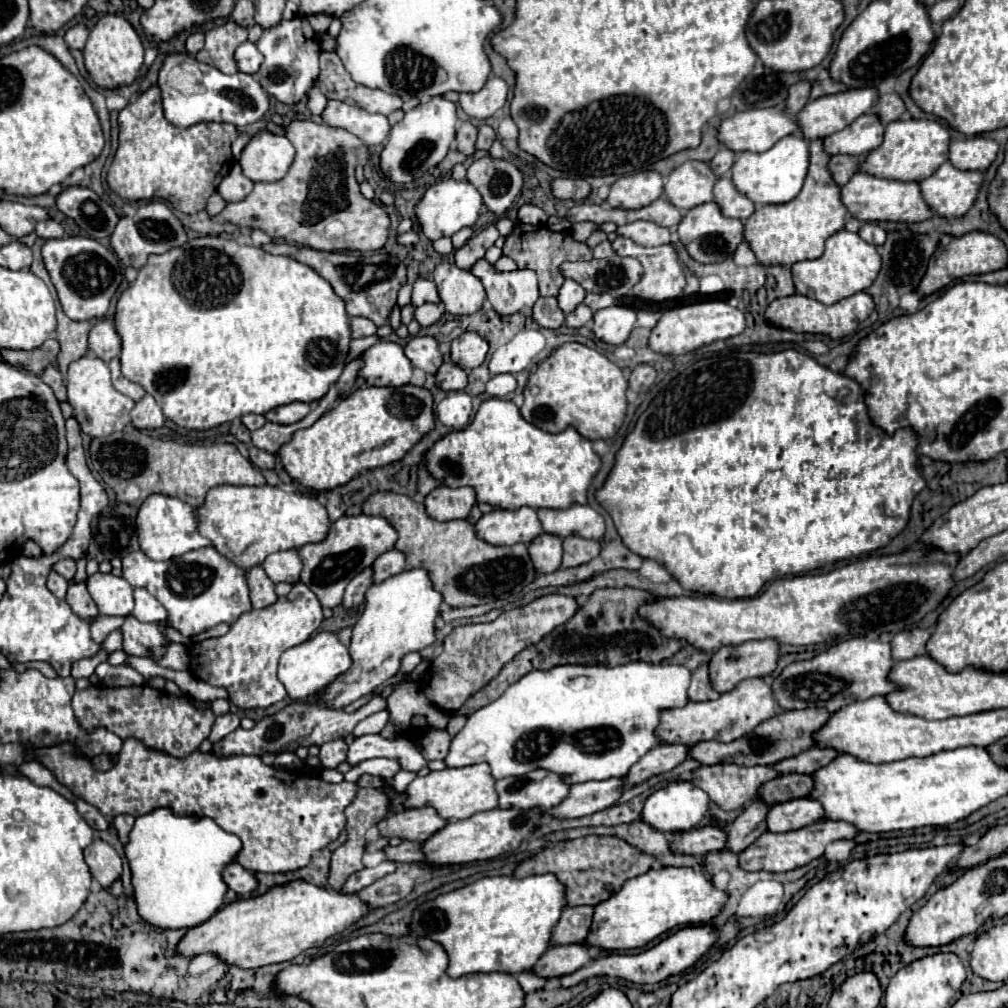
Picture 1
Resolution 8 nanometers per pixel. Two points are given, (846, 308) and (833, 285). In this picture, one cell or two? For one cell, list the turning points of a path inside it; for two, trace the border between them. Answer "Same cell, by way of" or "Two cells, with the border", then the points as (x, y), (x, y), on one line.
Two cells, with the border (796, 294), (804, 295), (809, 297), (809, 299), (816, 299), (825, 305), (834, 305), (841, 301), (841, 299), (846, 299), (855, 293), (866, 292)

